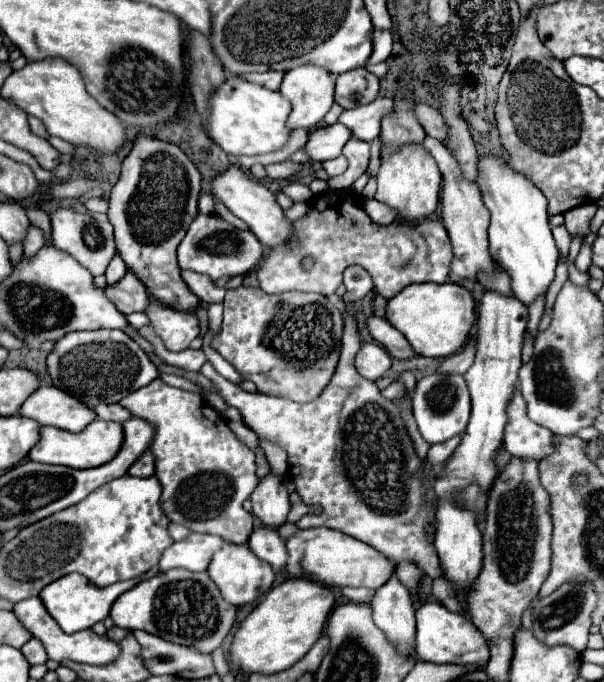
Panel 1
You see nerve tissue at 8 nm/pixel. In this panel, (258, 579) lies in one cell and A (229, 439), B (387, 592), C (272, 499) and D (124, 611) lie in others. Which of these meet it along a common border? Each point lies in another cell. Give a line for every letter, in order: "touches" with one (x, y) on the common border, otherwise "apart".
A: touches (236, 542)
B: apart
C: apart
D: touches (220, 591)

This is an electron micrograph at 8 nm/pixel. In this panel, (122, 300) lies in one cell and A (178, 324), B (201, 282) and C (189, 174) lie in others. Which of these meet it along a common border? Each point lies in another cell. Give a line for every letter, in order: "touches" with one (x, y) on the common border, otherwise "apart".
A: touches (147, 303)
B: apart
C: touches (140, 279)

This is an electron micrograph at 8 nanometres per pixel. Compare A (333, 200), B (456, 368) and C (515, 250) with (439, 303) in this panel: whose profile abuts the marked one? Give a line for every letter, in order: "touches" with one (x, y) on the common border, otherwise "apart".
A: touches (417, 283)
B: touches (459, 349)
C: apart

